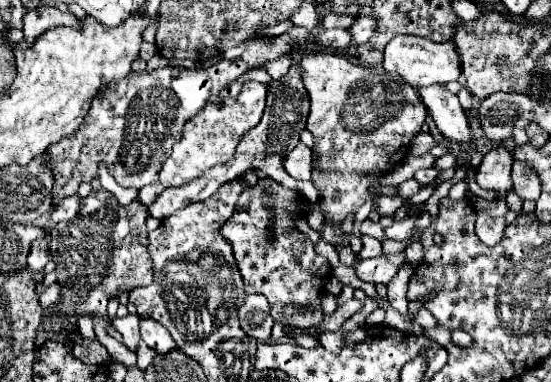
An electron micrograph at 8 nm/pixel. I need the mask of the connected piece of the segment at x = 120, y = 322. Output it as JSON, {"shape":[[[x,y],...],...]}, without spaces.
{"shape":[[[128,313],[126,317],[122,317],[122,319],[114,319],[112,321],[112,327],[122,335],[122,339],[124,339],[124,345],[130,349],[130,351],[134,351],[136,349],[136,345],[138,345],[138,341],[140,341],[140,333],[138,333],[138,315],[132,315],[132,313]]]}

